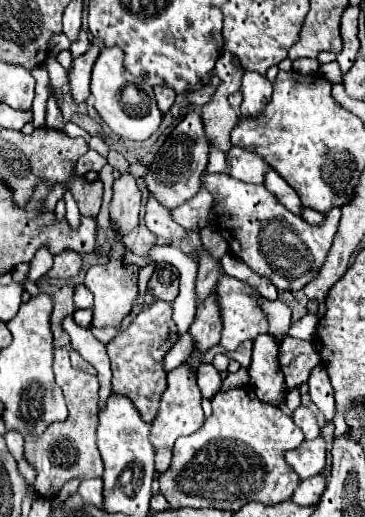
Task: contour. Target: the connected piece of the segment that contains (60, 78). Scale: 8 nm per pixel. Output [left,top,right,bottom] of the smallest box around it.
[45,56,67,104]

